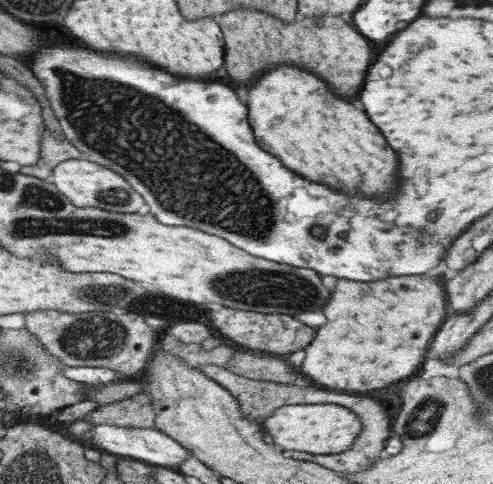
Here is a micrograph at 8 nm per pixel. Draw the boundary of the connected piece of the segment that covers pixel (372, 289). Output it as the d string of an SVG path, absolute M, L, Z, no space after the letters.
M392 276L380 282L350 282L340 278L336 282L328 304L322 310L328 322L318 328L312 344L304 348L306 358L300 366L300 372L310 376L318 384L338 390L358 390L358 392L386 388L392 382L410 376L416 368L420 373L426 361L429 343L447 316L446 302L440 282L422 276Z

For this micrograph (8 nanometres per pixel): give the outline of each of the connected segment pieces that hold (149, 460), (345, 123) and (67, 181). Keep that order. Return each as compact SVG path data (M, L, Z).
M94 424L83 436L76 436L74 440L80 442L86 448L105 450L110 454L114 454L117 458L136 459L137 461L144 461L147 464L162 467L178 466L183 460L193 456L179 442L154 427L132 428L114 424Z
M280 66L262 80L258 77L258 84L248 92L248 122L258 146L280 156L278 160L302 178L370 198L388 198L394 190L398 156L388 148L386 138L364 112L338 100L322 80L304 70Z
M83 157L58 163L53 168L49 180L73 206L78 208L92 206L92 208L102 208L110 212L136 214L142 206L146 206L144 198L122 176L106 166L90 162Z

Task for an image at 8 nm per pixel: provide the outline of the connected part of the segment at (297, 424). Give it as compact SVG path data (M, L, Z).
M296 404L281 406L260 421L264 434L270 434L283 450L298 450L308 454L338 454L348 450L358 432L360 419L354 412L336 404Z

